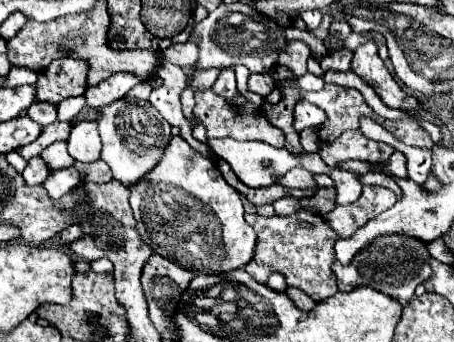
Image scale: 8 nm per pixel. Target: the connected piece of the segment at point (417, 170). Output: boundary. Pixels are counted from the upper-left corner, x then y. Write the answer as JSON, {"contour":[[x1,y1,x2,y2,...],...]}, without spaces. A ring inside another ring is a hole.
{"contour":[[402,144,400,152,408,160,408,176,416,184,422,184,430,174,430,150,426,150,426,148,410,148,410,146]]}

